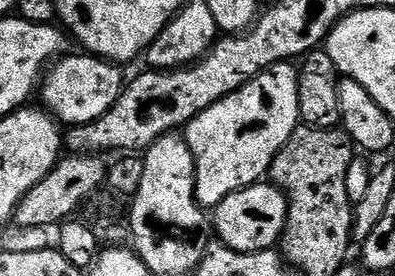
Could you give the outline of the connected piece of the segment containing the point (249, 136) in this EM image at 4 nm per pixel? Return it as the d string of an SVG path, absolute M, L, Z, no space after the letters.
M278 62L270 67L265 74L258 74L248 84L244 84L236 92L232 92L228 96L224 96L216 104L209 106L204 112L200 112L200 116L196 116L184 128L186 143L192 148L192 156L196 160L196 200L203 208L213 208L220 204L220 200L224 200L228 196L232 196L232 192L243 190L249 186L253 186L265 179L270 172L270 165L274 162L274 158L280 152L280 148L284 148L284 144L292 136L292 132L297 130L300 125L300 115L298 113L298 70L293 67L290 62Z

